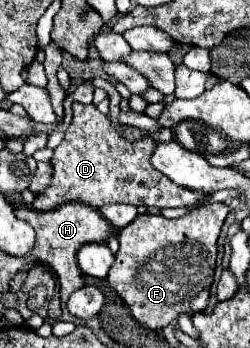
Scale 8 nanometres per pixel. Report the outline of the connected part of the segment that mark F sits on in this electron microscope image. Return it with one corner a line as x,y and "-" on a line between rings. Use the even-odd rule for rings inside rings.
209,203
195,207
179,219
165,219
163,215
137,215
133,223
117,233
119,251
115,253
115,263
109,269
107,283
123,299
139,325
151,331
161,331
163,327
175,323
181,313
193,315
205,311
215,273
217,239
227,213
229,207
225,203
-
153,257
163,257
165,269
159,273
141,271
145,269
143,263

